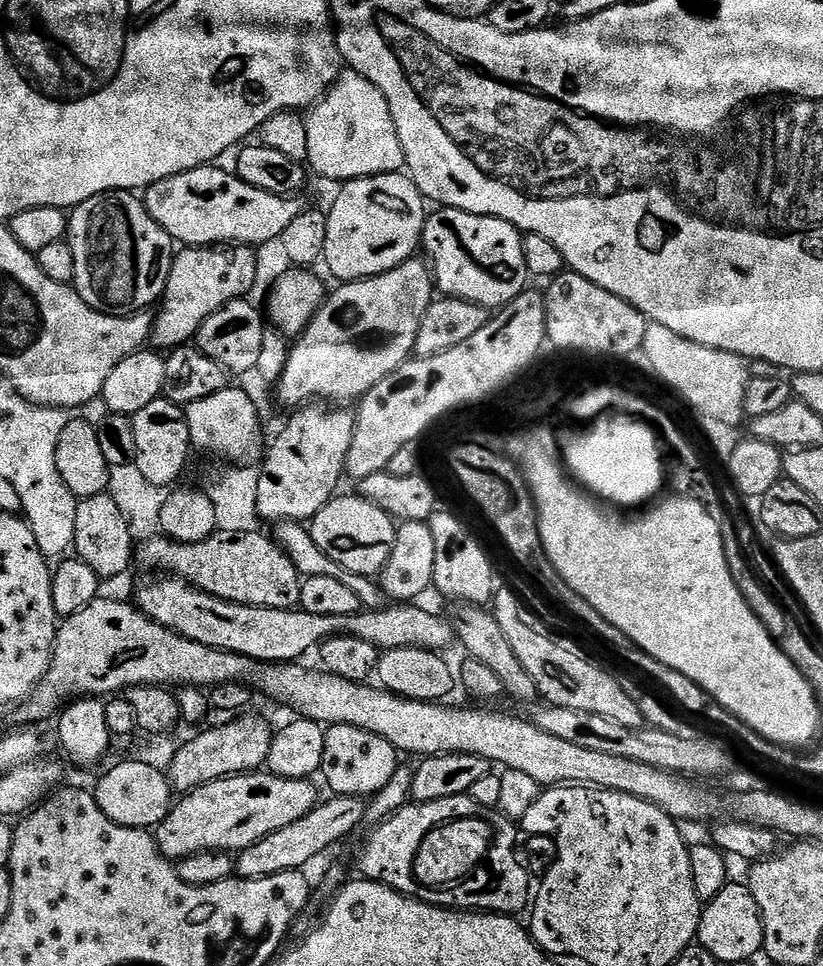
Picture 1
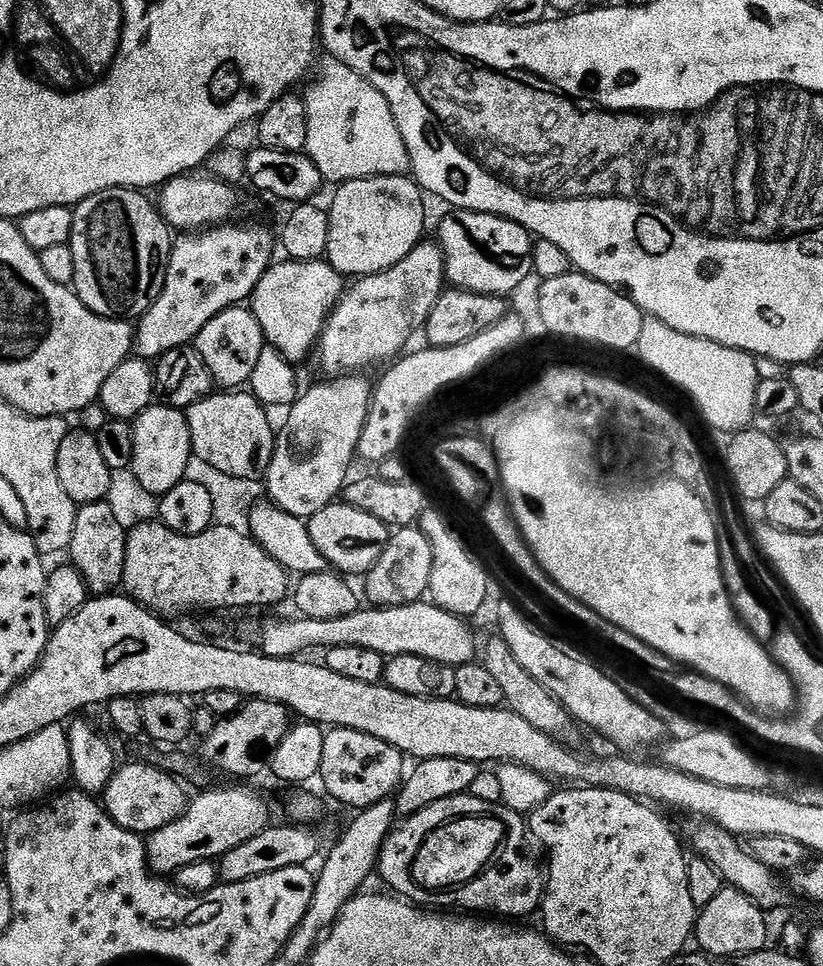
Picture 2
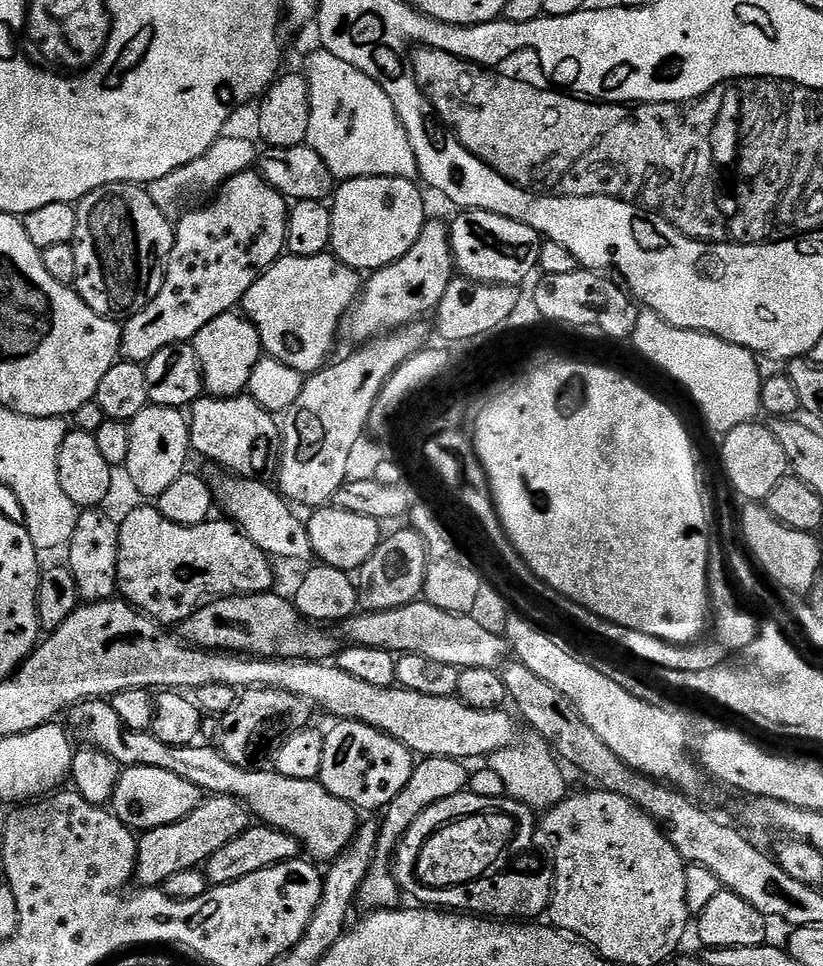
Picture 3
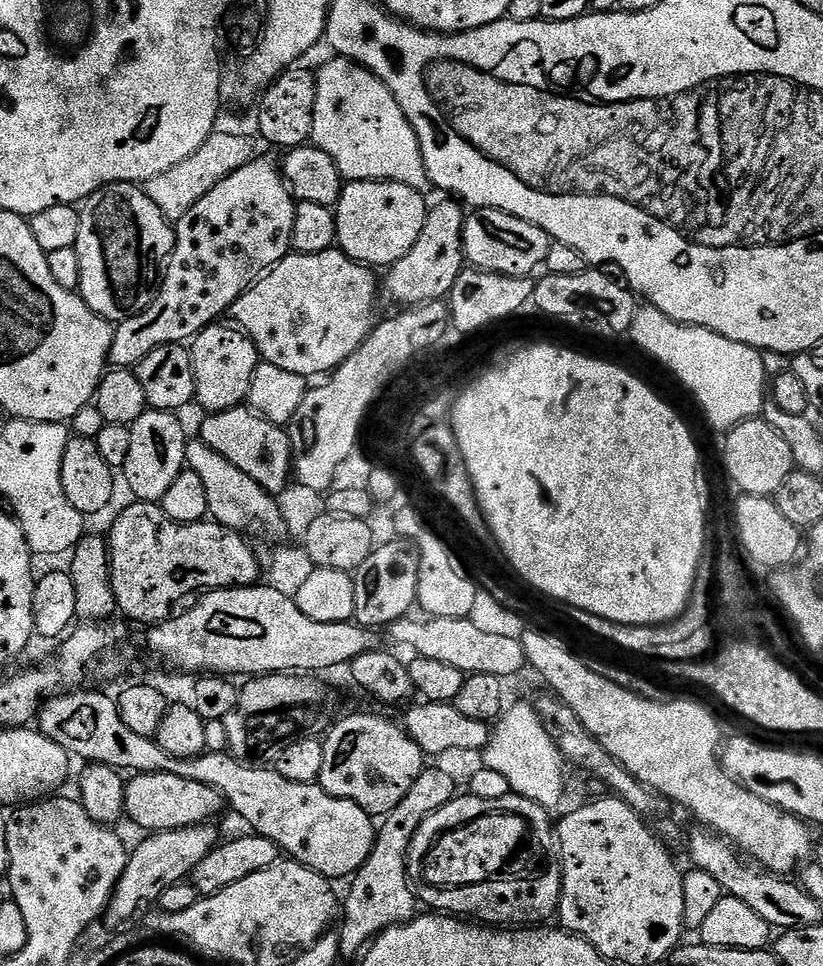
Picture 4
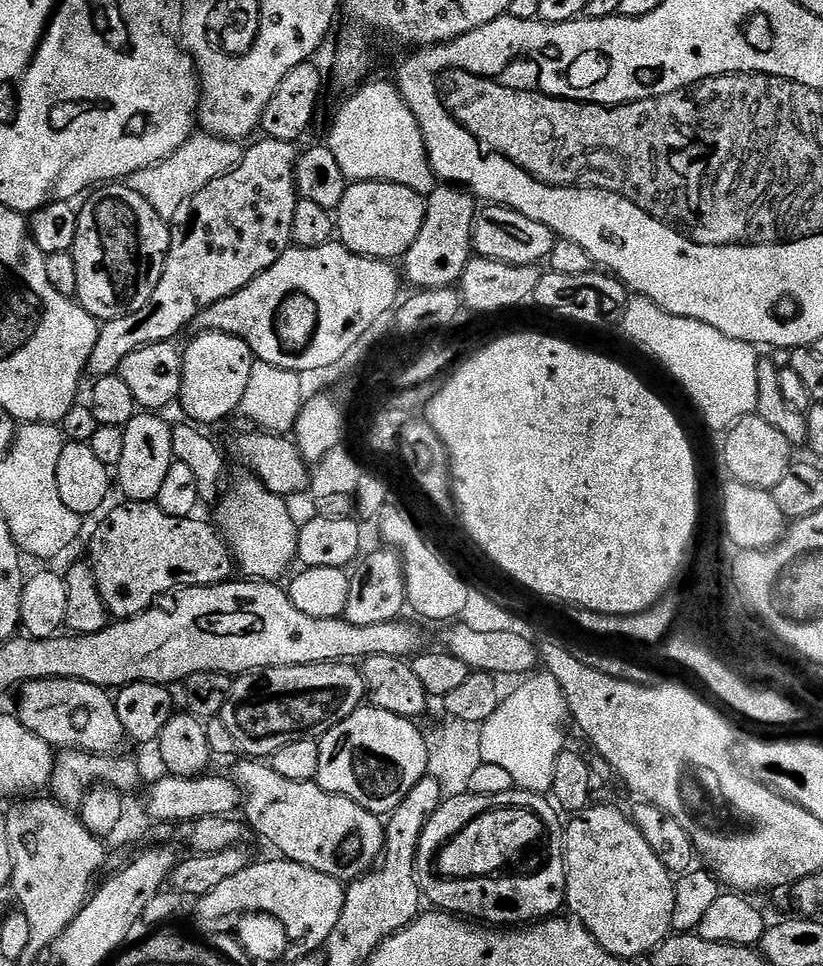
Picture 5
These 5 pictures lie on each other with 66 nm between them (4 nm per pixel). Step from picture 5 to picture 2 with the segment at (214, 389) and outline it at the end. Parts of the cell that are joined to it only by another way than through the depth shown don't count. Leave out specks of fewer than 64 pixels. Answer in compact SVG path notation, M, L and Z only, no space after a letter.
M237 306L222 310L218 318L210 318L210 322L206 322L196 336L194 347L202 362L206 362L213 381L221 389L240 390L251 381L254 366L258 366L258 358L266 347L266 341L262 326L258 326L258 318L254 318L251 307Z

